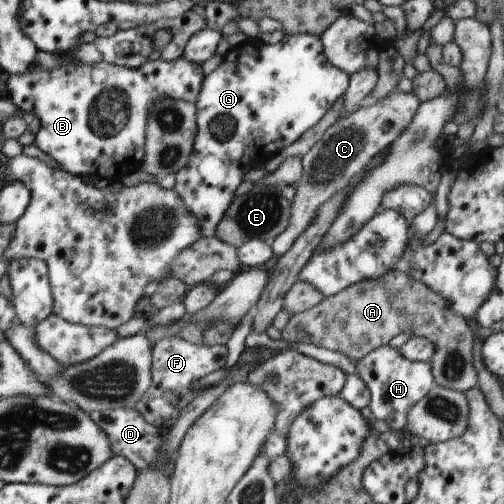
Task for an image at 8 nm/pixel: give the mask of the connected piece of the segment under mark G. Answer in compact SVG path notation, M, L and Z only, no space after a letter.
M284 34L277 44L263 44L255 39L253 41L248 40L235 47L230 47L228 54L222 59L221 64L213 72L203 77L200 96L198 96L198 102L195 104L197 106L196 128L198 130L196 130L196 138L194 138L192 155L190 160L188 160L188 164L176 173L176 183L173 187L176 190L176 194L182 198L186 210L198 222L200 237L213 237L215 235L218 224L224 218L226 210L230 208L230 202L235 197L236 188L244 181L244 173L255 168L263 168L272 155L278 154L281 150L296 142L308 128L316 126L316 122L320 122L320 118L332 108L332 104L345 93L349 85L349 76L347 72L336 68L331 62L328 62L326 55L322 52L320 36L315 34L294 34L294 36Z

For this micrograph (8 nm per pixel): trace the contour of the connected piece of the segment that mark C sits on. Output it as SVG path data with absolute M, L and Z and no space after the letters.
M392 92L380 98L374 105L360 106L350 116L342 116L332 123L324 132L324 136L301 157L302 176L296 182L296 196L290 202L290 222L271 244L274 259L294 246L298 238L306 232L306 228L312 224L316 212L324 206L326 200L342 192L350 184L350 180L364 170L370 160L406 130L420 104L413 92Z

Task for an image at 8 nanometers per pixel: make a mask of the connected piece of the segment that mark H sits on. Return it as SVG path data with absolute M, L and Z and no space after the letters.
M390 344L382 345L370 351L364 358L357 361L357 370L360 378L364 380L370 391L369 409L376 420L386 422L391 430L406 428L407 414L414 404L418 404L436 384L431 363L410 362L400 354L400 350Z

